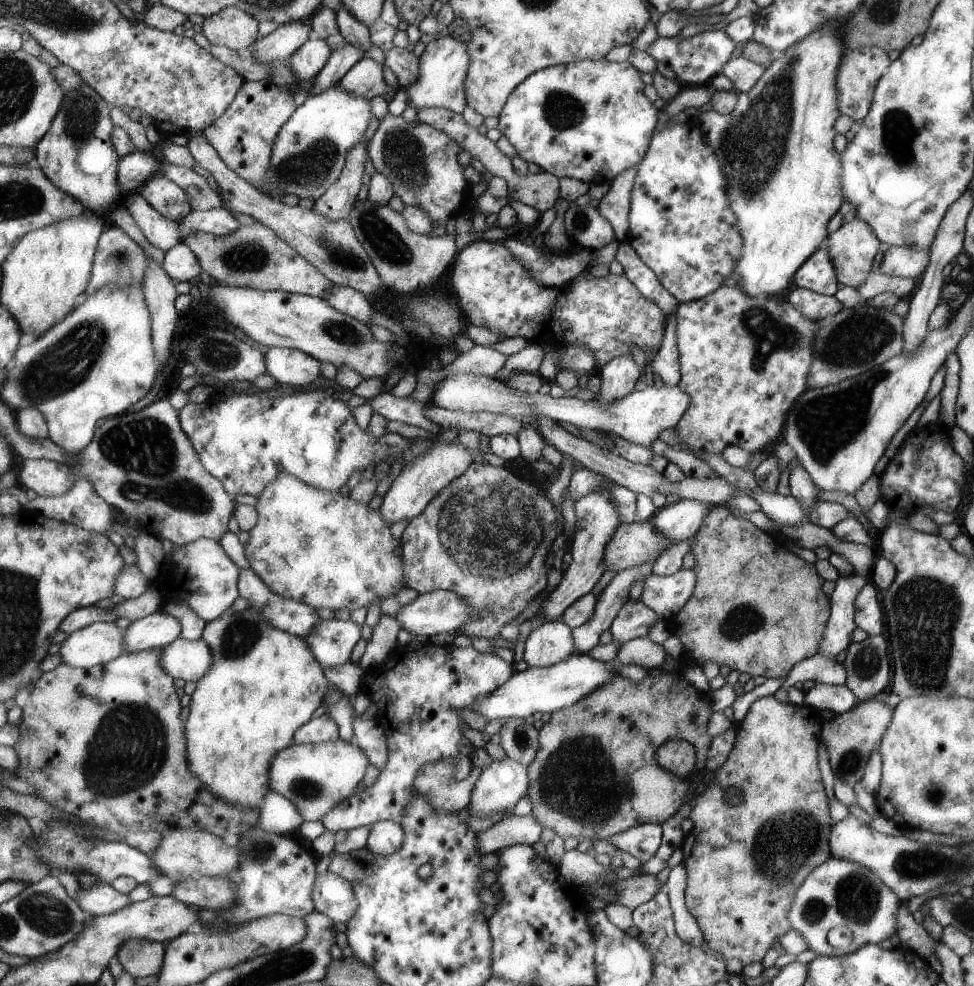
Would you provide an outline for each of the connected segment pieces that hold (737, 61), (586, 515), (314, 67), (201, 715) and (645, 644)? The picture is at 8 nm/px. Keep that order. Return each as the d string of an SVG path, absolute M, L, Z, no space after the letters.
M741 54L738 58L732 58L722 68L721 74L734 83L733 90L742 93L751 90L766 70L765 66L755 64L750 58Z
M588 494L575 501L576 532L572 539L570 556L565 566L564 577L556 590L549 592L549 600L539 611L548 620L556 622L580 598L591 593L604 573L603 559L612 534L620 527L619 514L608 494Z
M313 35L287 60L300 80L308 80L315 78L323 70L331 58L331 52L332 48L323 39Z
M254 606L246 608L246 610L230 611L223 613L216 622L206 623L204 628L203 640L211 647L214 661L212 669L200 678L198 686L190 704L190 716L187 722L187 758L190 764L192 774L196 774L196 778L203 780L207 790L212 790L212 794L216 794L218 799L222 798L226 802L238 804L238 806L248 806L248 808L259 808L262 798L266 796L266 792L270 790L270 771L271 763L274 761L276 754L280 750L288 749L288 746L294 742L295 734L299 731L300 726L305 726L308 720L312 718L312 712L324 704L327 694L331 690L331 683L328 682L322 664L315 658L314 652L302 638L289 634L287 631L278 630L272 626L270 622L266 622L264 616L258 614L258 610Z
M644 636L620 644L616 659L618 664L636 665L650 670L659 668L666 660L666 655L662 645L655 644L650 638Z

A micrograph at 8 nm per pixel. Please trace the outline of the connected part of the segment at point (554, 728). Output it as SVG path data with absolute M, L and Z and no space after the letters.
M660 674L660 676L646 676L644 680L640 682L633 682L627 678L617 677L604 684L602 688L594 690L592 694L586 696L583 700L578 700L572 706L567 708L562 708L561 710L556 710L551 714L550 720L544 723L544 726L538 732L538 745L536 750L536 757L530 764L528 764L527 771L530 773L530 789L527 795L532 801L532 815L535 820L540 822L543 828L548 828L557 832L561 838L577 838L577 836L586 835L588 839L600 838L610 838L610 836L615 836L629 830L630 828L642 825L642 824L660 824L662 825L665 821L668 821L676 812L678 808L688 801L693 789L693 781L686 782L685 780L680 780L676 778L671 771L664 770L663 767L659 766L658 760L655 756L658 754L660 748L666 745L669 741L674 739L684 740L690 742L691 746L695 748L695 753L697 754L698 765L703 767L706 763L707 754L710 752L711 747L711 734L708 731L707 726L710 724L709 719L712 715L712 708L710 708L710 702L706 698L706 693L698 692L690 682L688 682L680 674Z

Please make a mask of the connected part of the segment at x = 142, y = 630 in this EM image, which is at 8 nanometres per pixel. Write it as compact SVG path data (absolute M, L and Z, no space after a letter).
M163 610L133 621L126 629L126 653L165 648L179 638L181 624L177 618Z

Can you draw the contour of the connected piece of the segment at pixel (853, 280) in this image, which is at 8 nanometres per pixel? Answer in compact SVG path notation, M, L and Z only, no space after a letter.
M852 218L828 236L828 254L836 268L836 275L845 287L858 288L873 272L880 240L864 224L862 218Z

